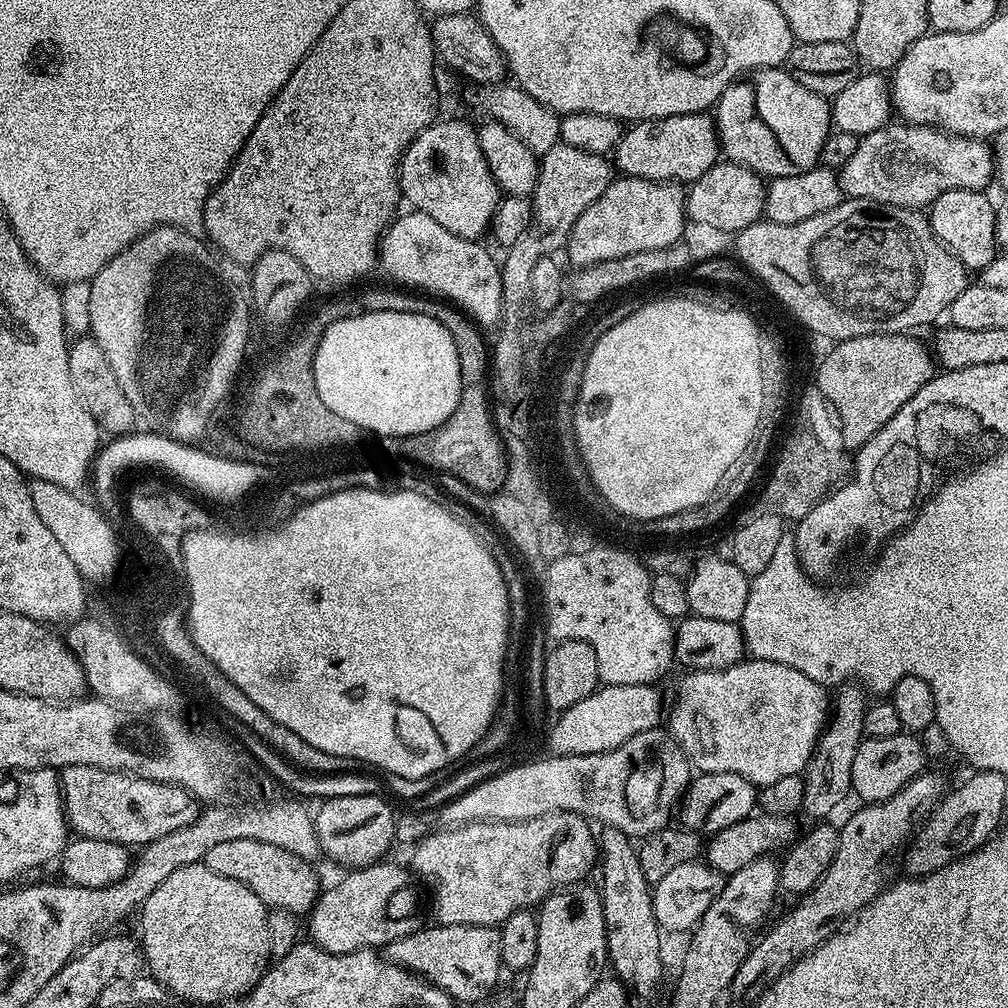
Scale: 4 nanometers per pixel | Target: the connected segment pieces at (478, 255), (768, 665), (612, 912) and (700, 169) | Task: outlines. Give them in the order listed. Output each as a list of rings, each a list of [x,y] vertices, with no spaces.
[[[415,210],[408,212],[408,214],[401,213],[395,217],[381,237],[378,249],[381,267],[384,266],[388,273],[393,273],[397,278],[395,281],[401,285],[428,292],[432,290],[434,292],[431,293],[439,294],[441,297],[446,296],[458,302],[468,313],[472,314],[471,319],[479,327],[497,327],[502,320],[503,312],[502,272],[497,259],[494,260],[493,256],[482,246],[483,243],[459,238],[456,234],[446,230],[444,226],[439,225],[430,215]]]
[[[745,658],[726,670],[683,673],[672,704],[670,735],[688,755],[688,763],[697,773],[729,772],[742,774],[751,784],[763,786],[778,778],[800,776],[808,765],[830,715],[830,692],[825,685],[806,678],[802,670],[770,662]]]
[[[603,825],[597,833],[598,860],[600,863],[600,880],[598,891],[603,902],[603,918],[605,936],[607,938],[608,960],[612,964],[615,977],[635,996],[640,998],[650,997],[656,990],[662,974],[660,962],[660,936],[661,929],[658,928],[653,918],[653,904],[651,887],[645,875],[642,874],[640,857],[631,837],[626,836],[616,826]]]
[[[708,112],[694,114],[674,114],[661,120],[642,120],[623,129],[622,135],[614,149],[614,168],[617,173],[655,180],[657,184],[675,182],[681,186],[691,185],[692,181],[702,178],[721,159],[720,139],[716,136],[715,119]]]

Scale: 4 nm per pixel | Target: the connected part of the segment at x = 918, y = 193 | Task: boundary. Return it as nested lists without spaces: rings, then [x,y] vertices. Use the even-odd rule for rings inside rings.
[[[889,122],[874,134],[860,137],[858,150],[838,175],[845,197],[924,210],[946,190],[987,189],[994,180],[993,155],[984,140],[954,136],[926,124]]]

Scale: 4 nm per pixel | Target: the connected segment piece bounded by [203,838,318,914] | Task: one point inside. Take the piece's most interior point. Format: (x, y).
(283, 881)

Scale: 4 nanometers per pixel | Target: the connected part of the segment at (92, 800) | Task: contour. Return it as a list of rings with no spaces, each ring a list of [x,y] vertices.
[[[75,764],[59,769],[58,775],[60,789],[64,795],[64,817],[68,820],[69,829],[76,836],[116,841],[129,846],[143,846],[156,838],[170,834],[171,831],[178,830],[181,826],[188,826],[200,811],[199,801],[184,788],[142,779],[121,769],[95,768]]]

